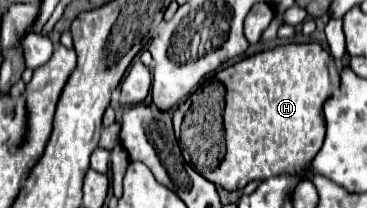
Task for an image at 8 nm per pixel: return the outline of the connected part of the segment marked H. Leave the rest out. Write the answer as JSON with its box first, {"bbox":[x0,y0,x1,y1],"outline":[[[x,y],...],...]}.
{"bbox":[207,44,339,190],"outline":[[[289,44],[289,46],[279,46],[255,56],[249,56],[229,68],[225,68],[223,72],[217,74],[217,80],[221,80],[221,84],[225,84],[225,144],[227,144],[227,152],[223,162],[209,172],[207,180],[211,180],[217,186],[223,186],[225,190],[243,190],[249,182],[253,180],[267,180],[271,176],[283,174],[283,172],[297,172],[303,170],[315,156],[315,152],[321,148],[323,144],[323,136],[325,136],[325,122],[323,122],[323,102],[335,94],[339,90],[339,74],[335,70],[335,60],[331,58],[331,54],[327,54],[319,44]]]}

